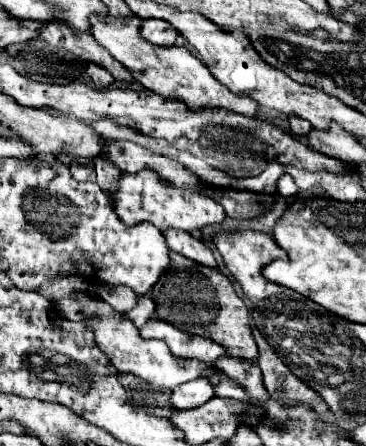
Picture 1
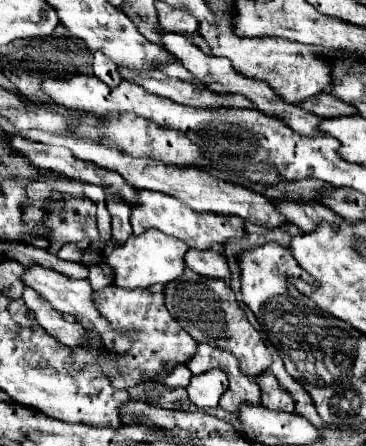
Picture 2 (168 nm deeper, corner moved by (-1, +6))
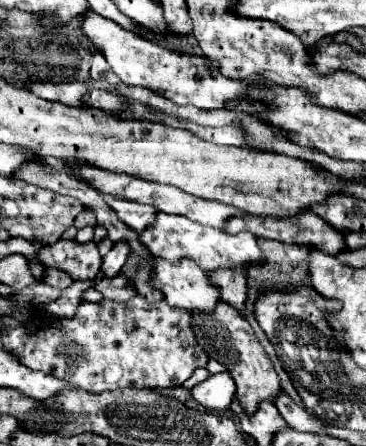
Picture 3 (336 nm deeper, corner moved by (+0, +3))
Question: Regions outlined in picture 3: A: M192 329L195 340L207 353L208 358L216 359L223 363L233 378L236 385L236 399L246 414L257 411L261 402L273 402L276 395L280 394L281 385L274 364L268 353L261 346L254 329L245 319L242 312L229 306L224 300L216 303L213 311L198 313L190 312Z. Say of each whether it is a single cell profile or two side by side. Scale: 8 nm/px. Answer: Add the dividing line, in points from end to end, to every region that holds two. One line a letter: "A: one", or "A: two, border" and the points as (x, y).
A: one

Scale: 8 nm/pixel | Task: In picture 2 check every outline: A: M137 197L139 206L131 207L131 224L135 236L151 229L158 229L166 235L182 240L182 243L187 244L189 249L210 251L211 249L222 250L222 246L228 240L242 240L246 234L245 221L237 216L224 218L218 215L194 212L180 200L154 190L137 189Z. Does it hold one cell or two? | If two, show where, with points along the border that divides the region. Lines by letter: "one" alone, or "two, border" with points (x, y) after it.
A: one

